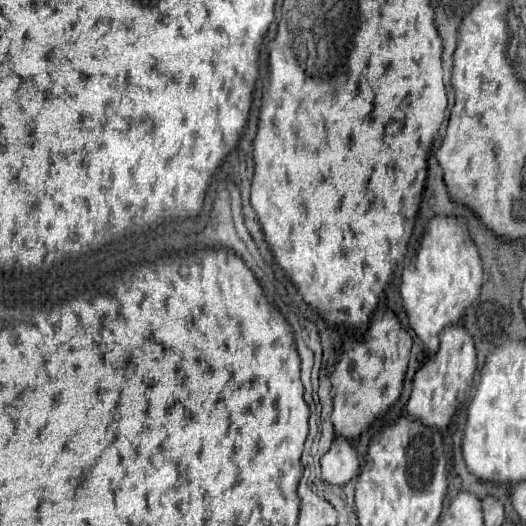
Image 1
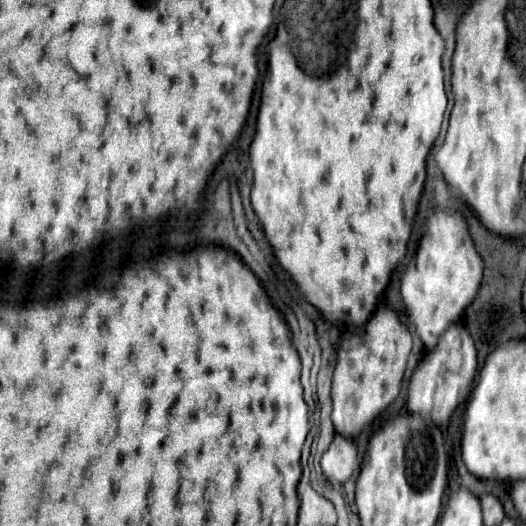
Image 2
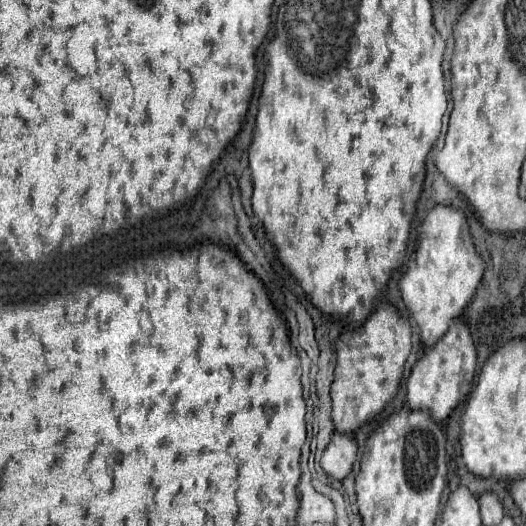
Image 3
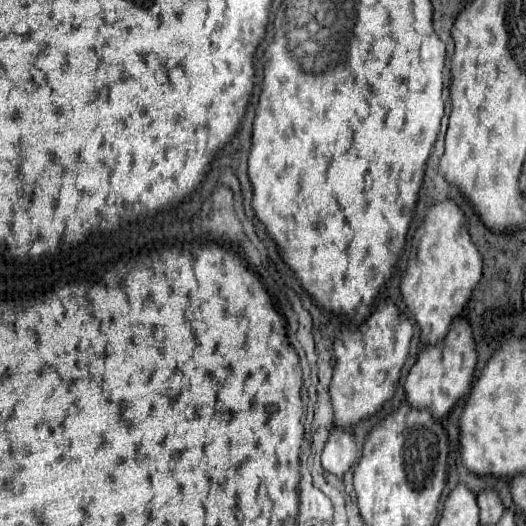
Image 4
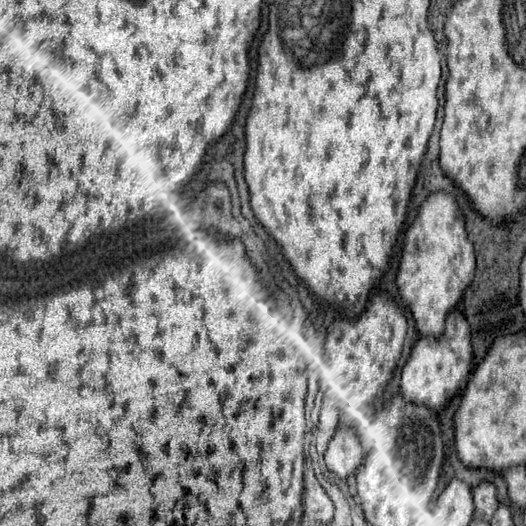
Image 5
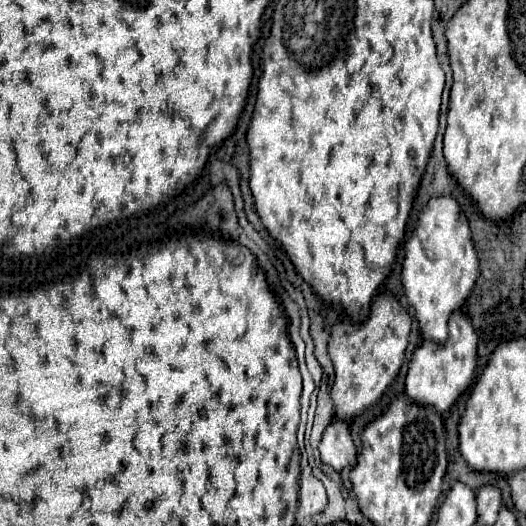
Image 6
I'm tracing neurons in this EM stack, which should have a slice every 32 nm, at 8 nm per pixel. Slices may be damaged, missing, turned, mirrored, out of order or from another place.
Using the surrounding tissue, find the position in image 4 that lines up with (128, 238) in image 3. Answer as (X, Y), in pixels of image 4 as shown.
(128, 238)

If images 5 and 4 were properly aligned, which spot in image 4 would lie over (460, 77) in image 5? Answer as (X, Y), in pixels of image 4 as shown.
(464, 82)

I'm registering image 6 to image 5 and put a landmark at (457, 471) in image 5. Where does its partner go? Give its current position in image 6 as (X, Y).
(461, 476)

